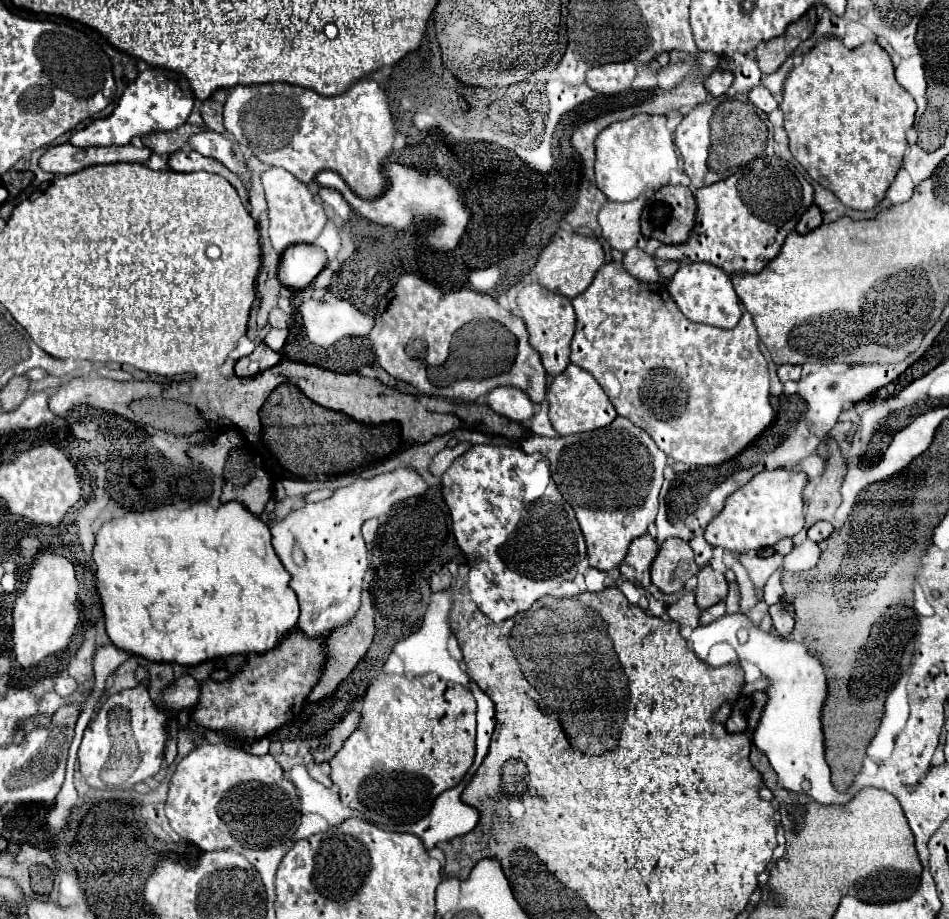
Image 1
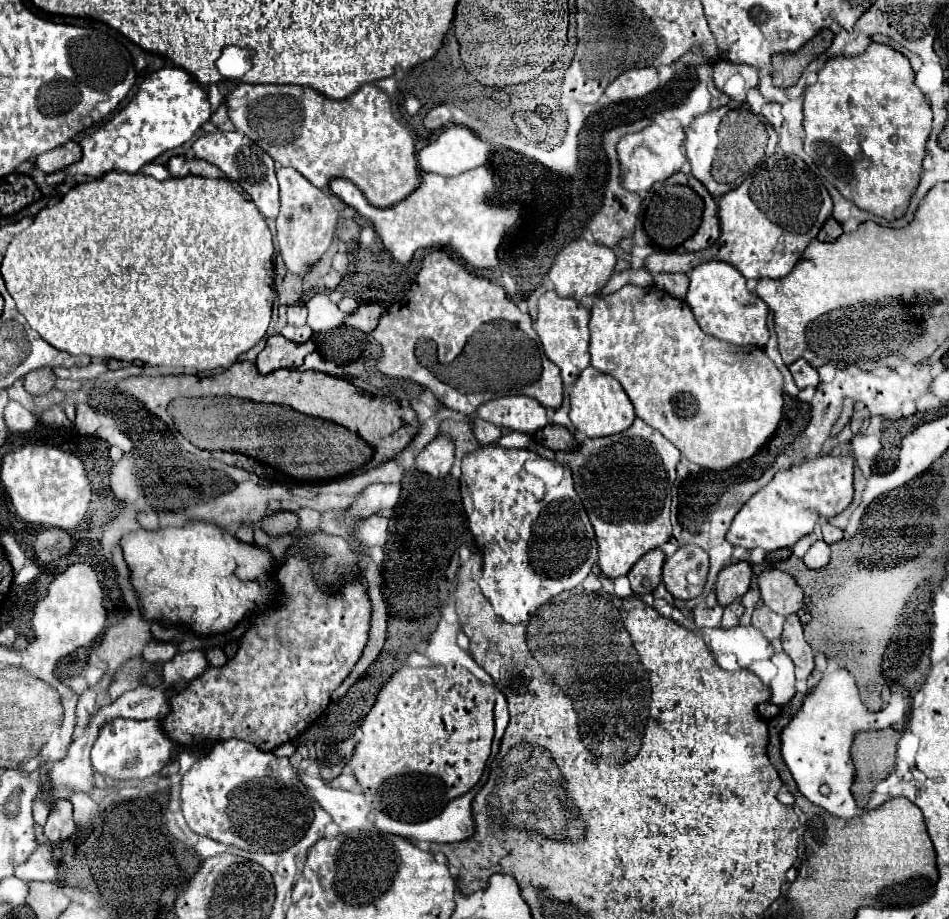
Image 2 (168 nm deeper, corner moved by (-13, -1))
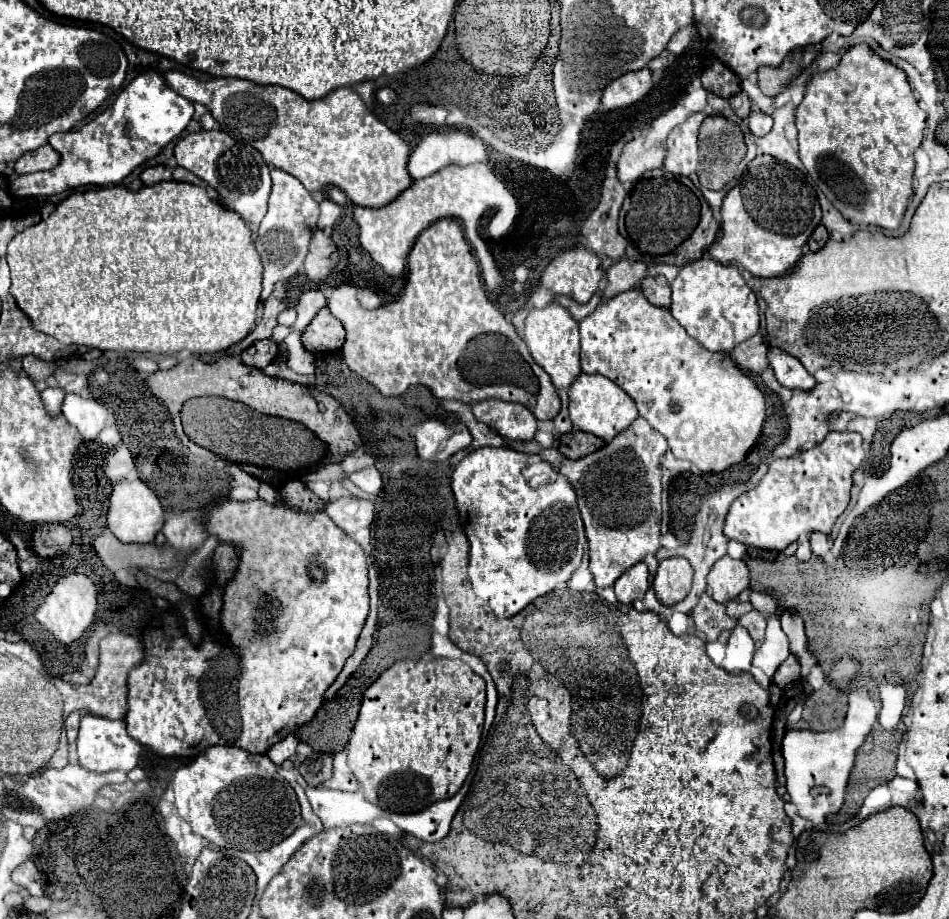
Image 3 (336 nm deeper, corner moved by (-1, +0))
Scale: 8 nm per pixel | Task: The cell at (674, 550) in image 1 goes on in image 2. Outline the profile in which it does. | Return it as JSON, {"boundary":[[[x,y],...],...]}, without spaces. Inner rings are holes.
{"boundary":[[[685,545],[685,547],[679,547],[675,555],[671,555],[665,561],[663,583],[675,599],[693,599],[701,595],[705,587],[707,571],[709,571],[707,553],[697,545]],[[689,573],[697,573],[699,583],[691,583],[687,579]]]}

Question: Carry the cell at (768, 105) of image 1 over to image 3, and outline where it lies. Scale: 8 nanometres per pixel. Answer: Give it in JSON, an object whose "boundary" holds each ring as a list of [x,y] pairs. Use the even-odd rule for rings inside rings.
{"boundary":[[[753,110],[751,116],[749,116],[749,130],[753,136],[765,136],[773,126],[773,118],[759,112],[759,110]]]}

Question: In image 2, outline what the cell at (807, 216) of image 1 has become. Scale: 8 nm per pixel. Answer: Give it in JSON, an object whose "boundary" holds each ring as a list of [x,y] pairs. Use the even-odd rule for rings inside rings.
{"boundary":[[[829,217],[829,219],[825,221],[825,225],[823,225],[823,229],[819,231],[817,239],[819,239],[819,241],[835,241],[835,239],[839,237],[839,233],[843,233],[841,225],[839,225],[833,217]]]}

